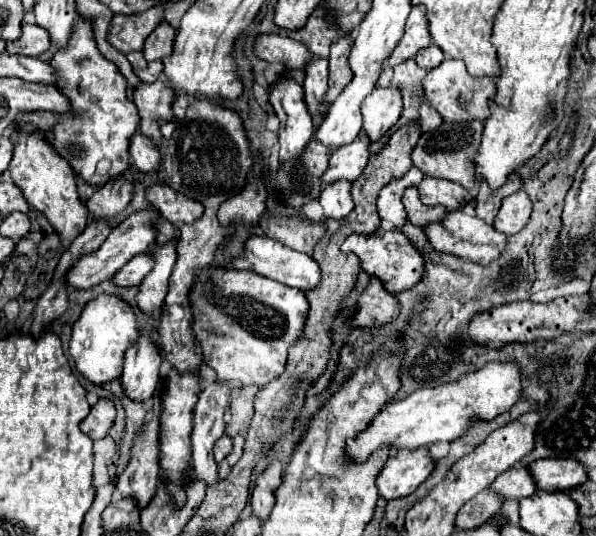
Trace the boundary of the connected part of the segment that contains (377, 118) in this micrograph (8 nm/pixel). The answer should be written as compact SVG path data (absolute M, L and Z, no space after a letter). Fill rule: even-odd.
M375 88L361 106L363 114L363 134L377 142L387 130L399 120L401 114L401 94L397 88Z

